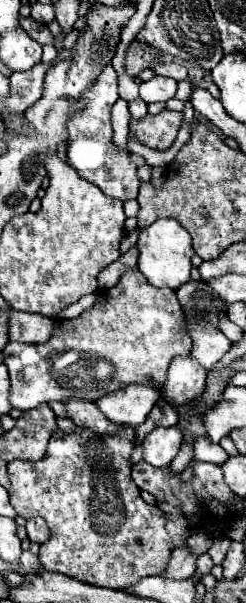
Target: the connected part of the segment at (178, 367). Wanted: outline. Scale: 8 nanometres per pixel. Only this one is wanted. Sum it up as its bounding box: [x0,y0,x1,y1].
[164,356,206,406]

